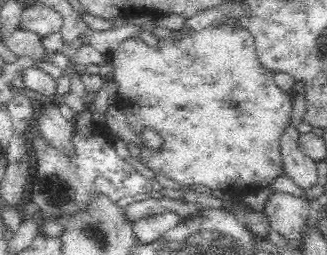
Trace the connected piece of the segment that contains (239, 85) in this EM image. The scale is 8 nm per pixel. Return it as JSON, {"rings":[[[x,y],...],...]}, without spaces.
{"rings":[[[212,24],[210,27],[206,27],[206,29],[200,29],[200,31],[194,31],[193,29],[189,29],[189,27],[182,27],[179,31],[181,33],[177,40],[172,41],[169,38],[160,38],[160,42],[154,47],[149,47],[137,37],[132,37],[122,41],[119,47],[116,47],[114,51],[108,54],[107,62],[111,63],[113,67],[112,80],[118,84],[118,95],[116,95],[116,99],[114,99],[114,105],[123,109],[129,126],[141,135],[141,139],[143,129],[150,128],[156,130],[164,140],[162,151],[151,151],[146,145],[140,148],[139,161],[149,167],[155,175],[162,174],[173,179],[181,186],[206,185],[206,187],[209,187],[211,190],[222,189],[222,191],[226,191],[226,189],[230,189],[230,191],[236,193],[236,195],[248,195],[248,193],[252,193],[252,187],[254,187],[254,193],[268,187],[278,175],[285,173],[279,141],[284,133],[284,127],[290,122],[292,96],[283,92],[276,85],[274,79],[275,72],[266,69],[258,61],[254,38],[252,38],[250,32],[246,31],[243,27],[239,25]]]}

